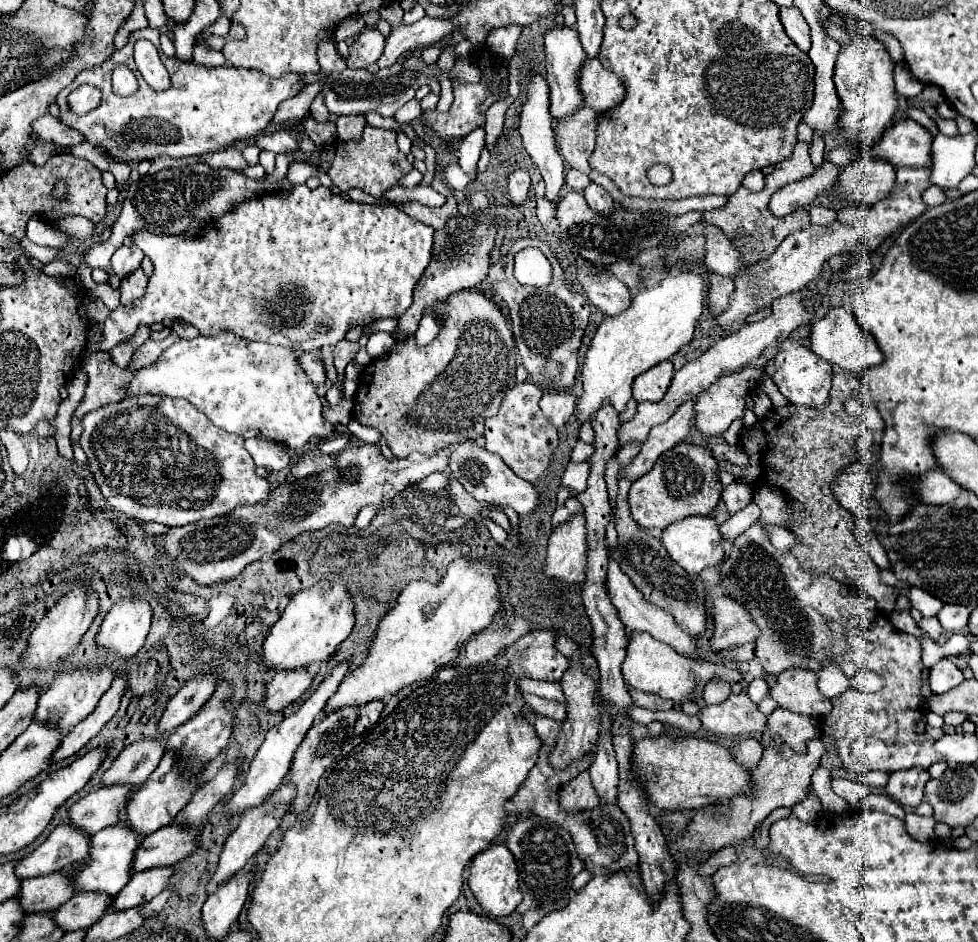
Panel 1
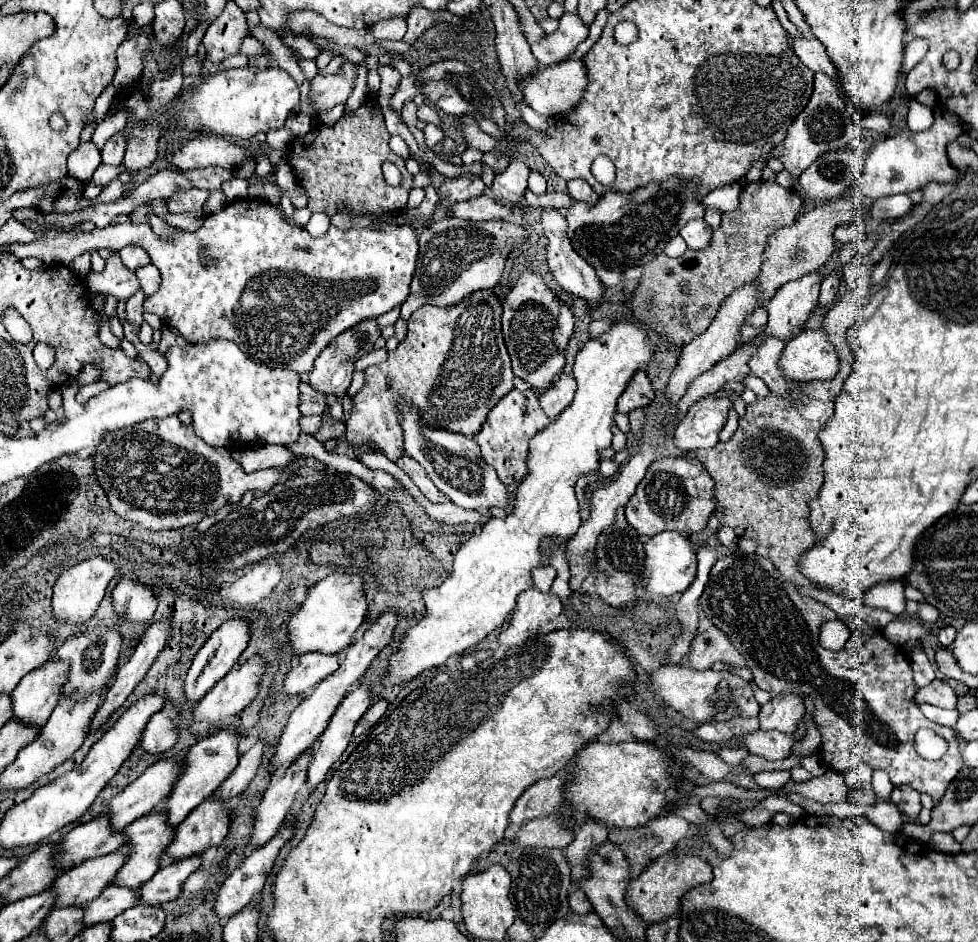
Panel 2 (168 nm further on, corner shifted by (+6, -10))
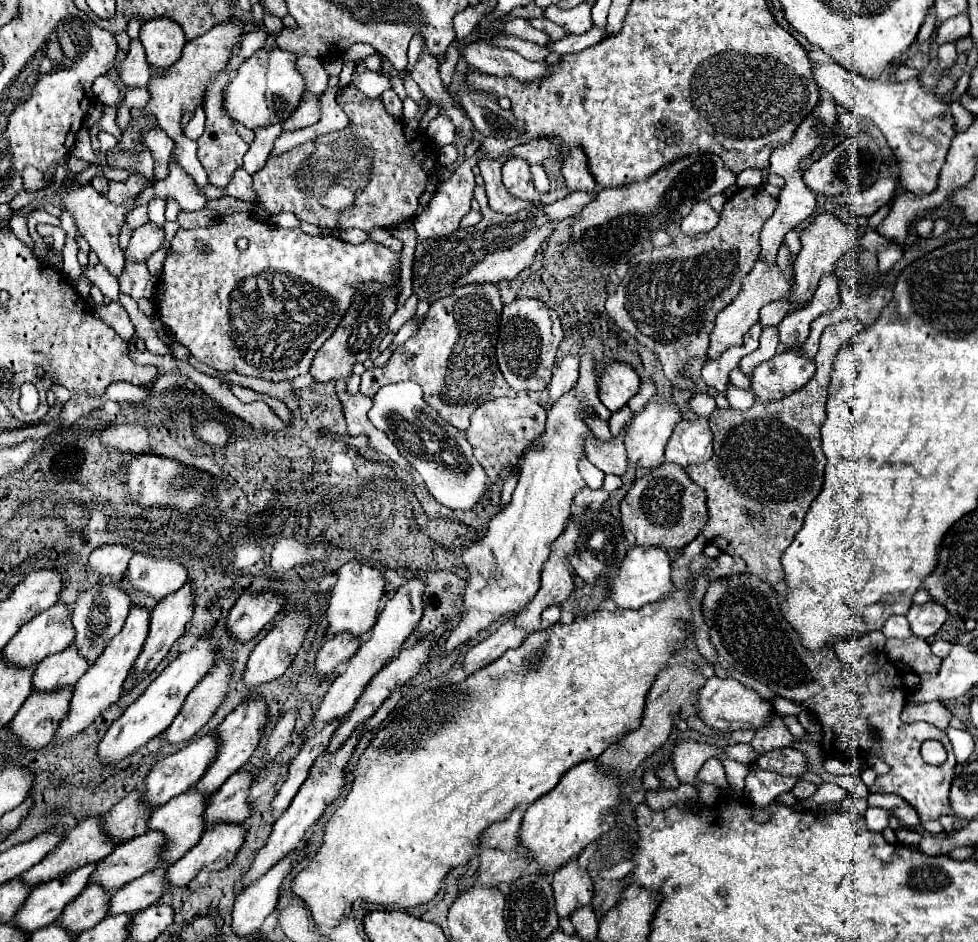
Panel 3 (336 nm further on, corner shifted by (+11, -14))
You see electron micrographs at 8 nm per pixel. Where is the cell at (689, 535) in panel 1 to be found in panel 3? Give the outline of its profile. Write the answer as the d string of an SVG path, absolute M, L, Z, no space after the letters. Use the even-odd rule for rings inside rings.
M633 546L625 560L619 566L619 572L615 578L609 580L609 598L619 606L619 608L641 608L649 602L663 600L671 590L673 590L673 580L671 580L671 558L667 550L659 546L651 548L637 548Z

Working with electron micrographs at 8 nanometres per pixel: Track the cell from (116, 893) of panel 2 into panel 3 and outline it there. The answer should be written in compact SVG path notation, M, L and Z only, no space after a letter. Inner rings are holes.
M147 872L145 876L125 884L113 892L109 904L109 916L115 914L137 914L159 902L163 892L169 890L169 880L163 872Z

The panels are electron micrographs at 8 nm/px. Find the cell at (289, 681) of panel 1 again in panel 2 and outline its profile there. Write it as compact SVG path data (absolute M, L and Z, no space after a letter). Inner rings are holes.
M310 652L298 660L296 666L284 678L284 692L288 696L304 696L316 684L320 684L326 676L330 676L338 668L336 656L326 656L318 652Z

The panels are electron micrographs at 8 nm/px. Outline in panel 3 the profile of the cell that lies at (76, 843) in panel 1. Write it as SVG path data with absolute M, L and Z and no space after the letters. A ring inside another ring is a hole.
M133 790L129 792L129 796L125 796L125 800L121 800L119 804L113 806L113 810L109 810L105 814L105 832L115 840L115 842L127 842L135 836L145 834L149 816L153 810L145 808L145 804L141 804L141 790Z

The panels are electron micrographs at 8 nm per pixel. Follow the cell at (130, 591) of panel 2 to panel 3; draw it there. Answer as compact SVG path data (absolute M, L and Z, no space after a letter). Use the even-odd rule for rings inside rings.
M137 552L127 568L133 588L155 596L157 600L179 590L187 580L187 568L173 558L157 558L149 552Z

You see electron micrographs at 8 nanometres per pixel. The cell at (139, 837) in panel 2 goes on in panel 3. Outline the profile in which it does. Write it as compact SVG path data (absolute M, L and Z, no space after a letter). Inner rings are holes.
M189 788L187 792L171 798L167 804L159 806L157 812L151 814L149 830L161 830L167 838L167 844L161 852L161 858L165 862L173 864L197 844L205 830L205 820L201 820L205 804L209 804L209 798L197 796L197 792Z

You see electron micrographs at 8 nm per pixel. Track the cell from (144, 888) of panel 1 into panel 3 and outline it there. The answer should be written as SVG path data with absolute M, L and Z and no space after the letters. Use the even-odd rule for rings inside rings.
M219 824L217 828L207 828L199 844L169 866L167 870L169 882L173 886L183 888L201 870L213 872L229 866L237 856L243 840L245 840L243 824Z

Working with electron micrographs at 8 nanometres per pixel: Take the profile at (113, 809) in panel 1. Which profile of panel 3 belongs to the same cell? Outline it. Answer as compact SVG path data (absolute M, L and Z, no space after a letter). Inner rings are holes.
M213 732L213 734L207 734L207 736L187 744L179 752L159 760L145 778L145 792L143 792L145 802L151 806L161 806L161 804L169 802L171 798L183 794L185 790L189 790L197 780L201 780L201 776L205 774L205 768L209 768L209 764L217 758L217 752L219 752L219 736L217 736L217 732Z

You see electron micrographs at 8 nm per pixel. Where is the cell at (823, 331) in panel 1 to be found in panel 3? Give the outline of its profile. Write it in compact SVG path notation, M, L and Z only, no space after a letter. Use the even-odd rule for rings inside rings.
M787 350L755 368L751 390L755 402L781 400L803 388L815 374L815 362L801 356L799 350Z

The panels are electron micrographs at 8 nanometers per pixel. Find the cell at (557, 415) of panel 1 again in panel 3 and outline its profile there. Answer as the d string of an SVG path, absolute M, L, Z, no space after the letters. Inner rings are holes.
M567 354L555 368L553 378L549 382L551 400L559 400L565 392L569 392L579 378L579 354Z

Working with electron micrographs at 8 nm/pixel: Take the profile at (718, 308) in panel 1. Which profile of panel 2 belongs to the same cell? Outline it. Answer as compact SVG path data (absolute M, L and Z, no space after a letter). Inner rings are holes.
M758 180L746 184L738 208L722 214L722 224L714 230L712 242L706 250L686 250L682 256L684 260L670 260L666 254L660 254L642 268L644 272L630 300L630 310L648 326L650 332L668 338L676 346L688 344L706 332L722 300L730 296L734 288L758 278L768 238L774 230L794 224L800 208L800 196L790 188L782 188L778 182Z

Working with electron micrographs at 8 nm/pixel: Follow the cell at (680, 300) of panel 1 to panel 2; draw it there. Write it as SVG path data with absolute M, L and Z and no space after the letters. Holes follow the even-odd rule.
M620 320L610 326L608 332L590 338L582 350L578 352L574 360L574 378L578 384L578 390L574 394L572 404L554 420L550 422L542 432L538 432L530 440L530 458L528 466L530 472L518 486L514 504L508 512L508 516L502 518L490 518L480 534L474 534L468 542L464 542L456 552L456 568L452 574L438 586L424 590L424 604L426 612L422 620L416 626L410 626L410 630L402 636L400 646L392 656L388 658L388 668L384 674L384 686L396 686L402 682L414 680L420 672L430 668L446 666L446 662L452 656L462 654L466 648L476 646L480 640L484 640L492 630L500 628L506 620L506 616L516 606L516 596L532 586L530 570L542 566L540 562L540 540L544 536L554 536L556 540L568 540L576 534L580 528L580 512L578 502L574 494L574 484L580 474L590 474L598 468L598 450L610 448L612 444L612 424L614 424L614 412L616 412L616 400L626 390L634 374L648 366L648 362L654 358L652 344L648 340L646 328L636 320Z

